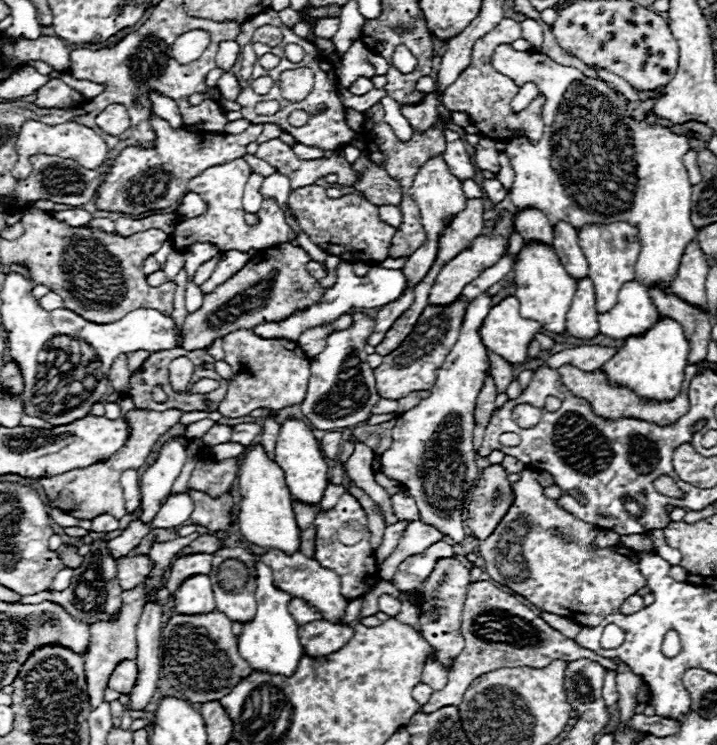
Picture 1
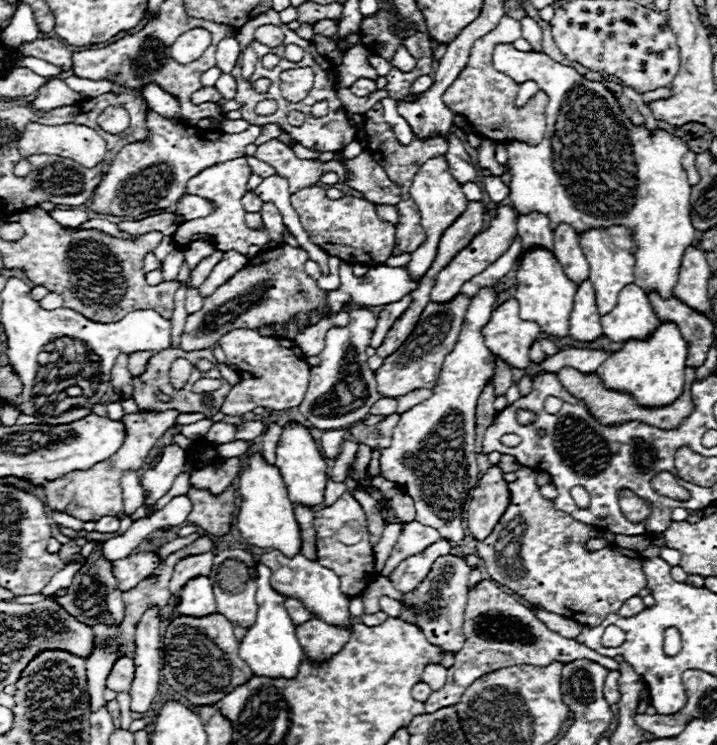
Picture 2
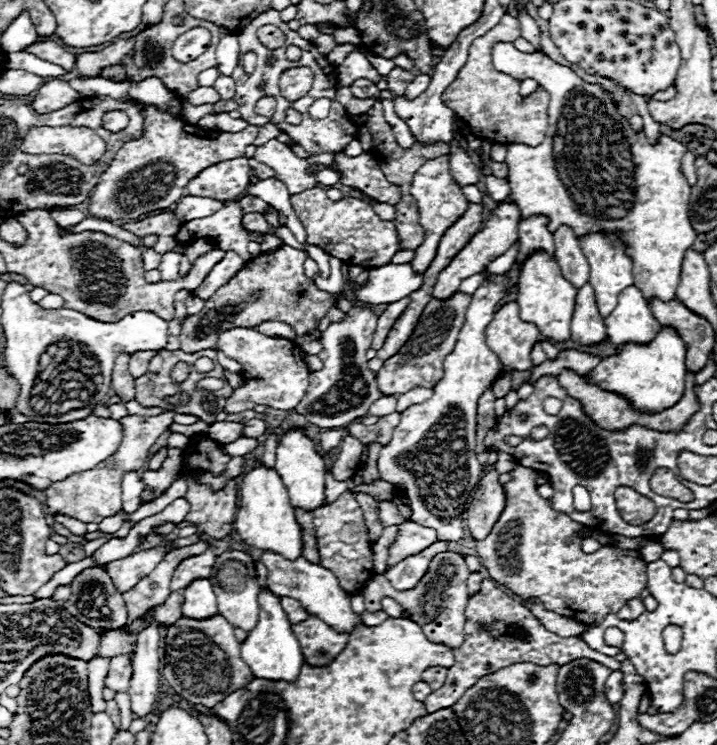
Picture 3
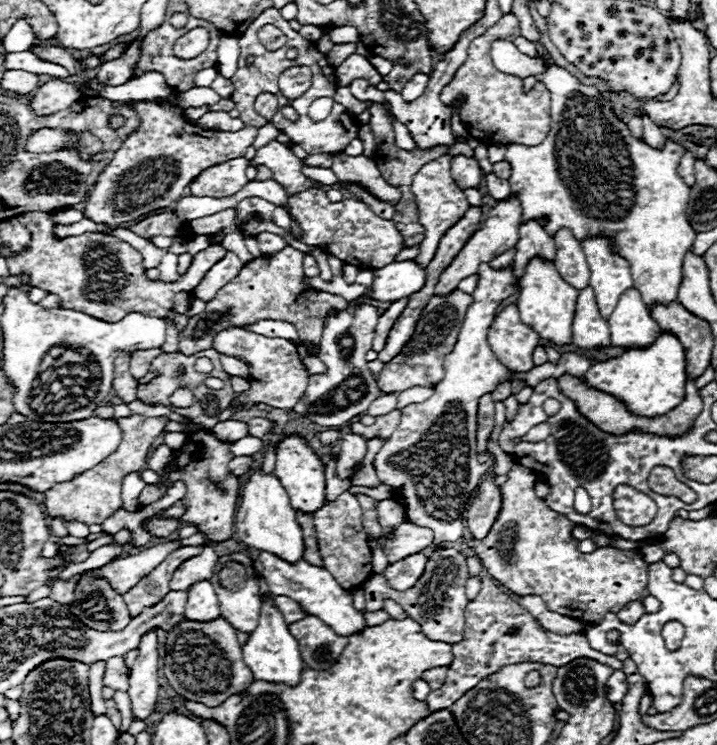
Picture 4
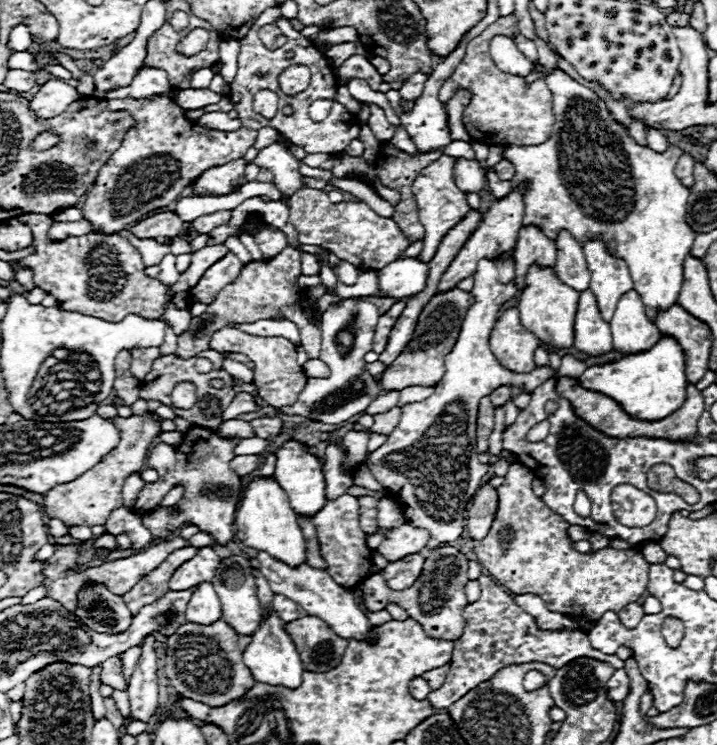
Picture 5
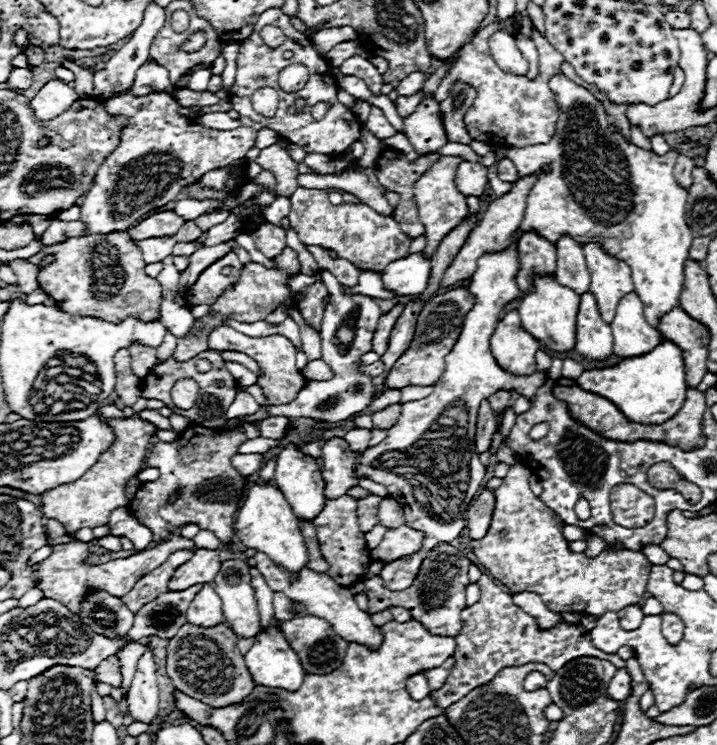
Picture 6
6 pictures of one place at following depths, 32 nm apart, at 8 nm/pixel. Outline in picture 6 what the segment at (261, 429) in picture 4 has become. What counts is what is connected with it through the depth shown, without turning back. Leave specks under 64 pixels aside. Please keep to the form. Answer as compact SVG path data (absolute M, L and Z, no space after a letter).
M266 418L260 426L260 436L266 436L266 438L284 438L286 432L288 432L288 418Z

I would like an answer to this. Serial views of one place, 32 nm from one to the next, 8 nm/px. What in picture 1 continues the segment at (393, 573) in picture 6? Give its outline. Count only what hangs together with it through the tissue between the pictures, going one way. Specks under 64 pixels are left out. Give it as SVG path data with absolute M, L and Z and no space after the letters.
M440 540L426 549L422 554L414 554L410 558L406 558L396 574L394 574L394 586L400 592L410 592L416 590L422 580L426 580L426 576L432 572L434 564L438 558L446 558L446 556L454 556L454 548L443 540Z

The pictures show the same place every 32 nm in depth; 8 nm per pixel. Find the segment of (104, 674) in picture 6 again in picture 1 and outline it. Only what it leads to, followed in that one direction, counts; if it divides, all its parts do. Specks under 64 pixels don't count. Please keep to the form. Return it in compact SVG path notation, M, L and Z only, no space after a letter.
M122 660L114 672L108 678L108 688L120 692L120 694L128 694L136 682L136 662L134 660Z

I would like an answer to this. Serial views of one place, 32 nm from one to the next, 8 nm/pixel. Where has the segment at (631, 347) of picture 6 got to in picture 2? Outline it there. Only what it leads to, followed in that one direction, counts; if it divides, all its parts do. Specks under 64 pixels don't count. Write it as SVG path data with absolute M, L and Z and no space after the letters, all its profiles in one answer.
M628 284L620 296L616 308L602 316L602 326L612 342L646 340L656 328L658 318L650 306L648 296L636 284Z

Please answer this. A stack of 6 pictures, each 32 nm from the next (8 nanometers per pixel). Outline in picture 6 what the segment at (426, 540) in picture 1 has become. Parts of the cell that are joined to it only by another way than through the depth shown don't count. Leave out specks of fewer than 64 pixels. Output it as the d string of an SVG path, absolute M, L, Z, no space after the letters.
M406 524L398 528L388 528L382 542L374 550L370 550L370 558L384 560L384 562L398 560L402 556L418 552L422 546L422 540L424 540L422 532L414 532Z

